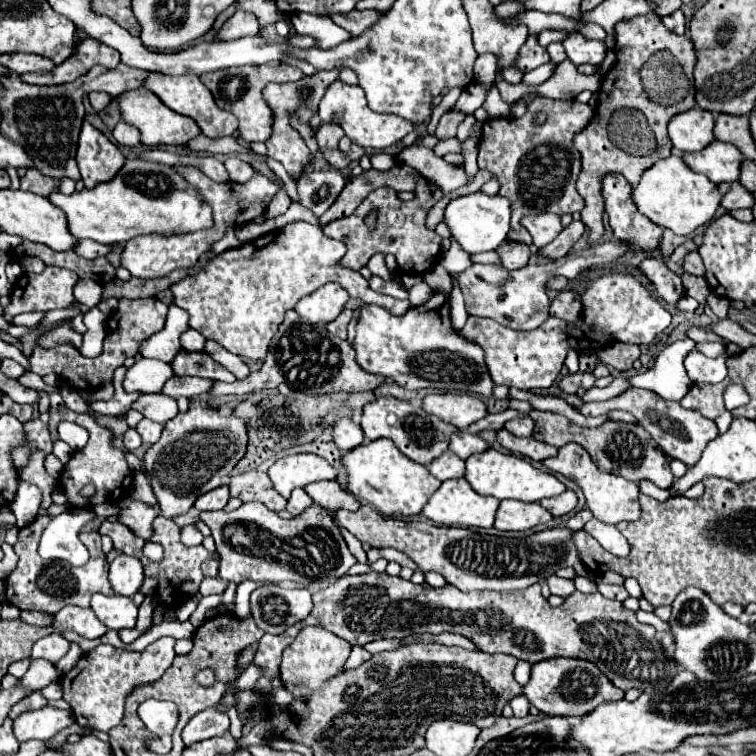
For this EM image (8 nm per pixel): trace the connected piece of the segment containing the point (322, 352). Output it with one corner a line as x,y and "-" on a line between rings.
283,322
275,334
275,338
269,344
269,352
265,358
265,364
259,372
249,374
245,380
235,380
233,384
225,382
215,382
213,390
205,394
203,398
213,398
213,396
243,396
255,390
263,388
277,388
279,384
287,382
291,390
309,394
309,396
319,396
319,394
331,394
331,392
367,392
379,388
385,378
375,374
365,372
357,362
355,362
355,350
347,340
335,338
321,326
311,326
311,324
289,324

